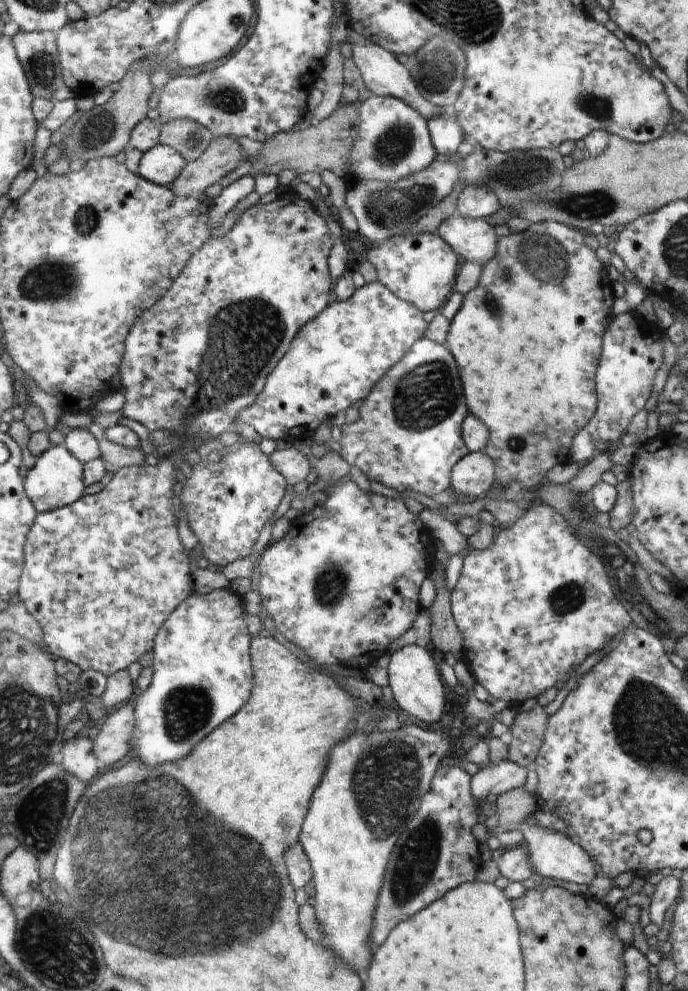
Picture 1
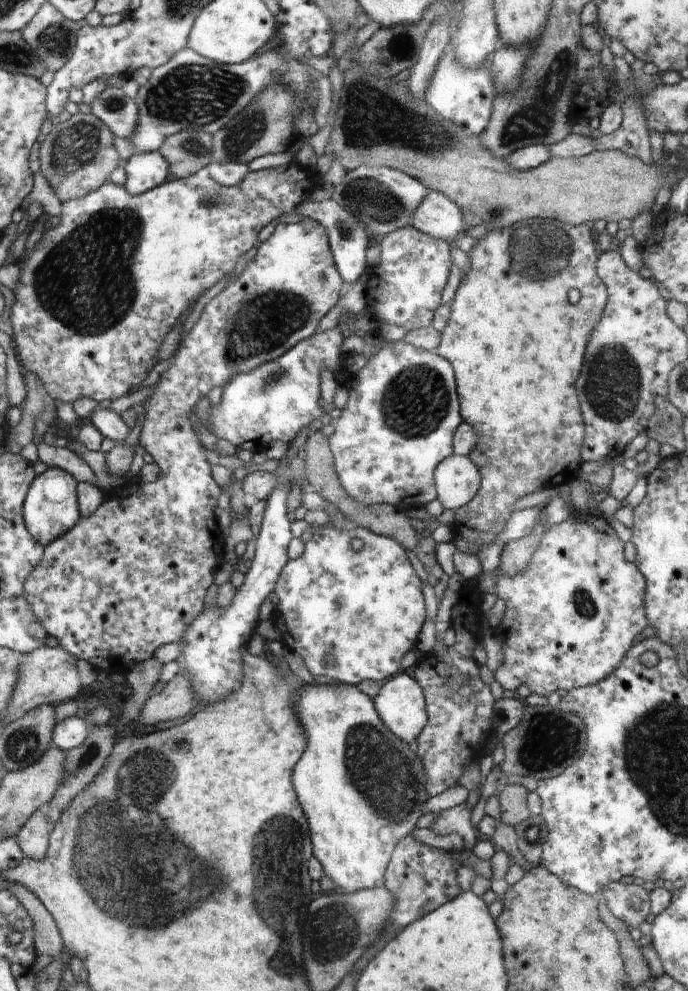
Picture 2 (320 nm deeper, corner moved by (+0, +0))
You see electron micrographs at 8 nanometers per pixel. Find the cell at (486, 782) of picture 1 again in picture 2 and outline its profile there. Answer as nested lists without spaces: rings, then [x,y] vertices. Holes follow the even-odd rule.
[[[462,803],[438,814],[438,818],[429,826],[429,830],[439,835],[458,833],[465,840],[465,848],[470,849],[477,841],[478,832],[470,824],[470,815]]]

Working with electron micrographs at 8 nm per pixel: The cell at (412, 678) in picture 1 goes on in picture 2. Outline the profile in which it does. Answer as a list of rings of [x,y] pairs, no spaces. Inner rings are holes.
[[[404,671],[396,674],[395,677],[389,678],[380,687],[374,701],[378,716],[405,743],[414,742],[417,736],[423,732],[423,728],[426,726],[428,720],[426,695],[416,678],[412,678],[412,676],[404,673]]]

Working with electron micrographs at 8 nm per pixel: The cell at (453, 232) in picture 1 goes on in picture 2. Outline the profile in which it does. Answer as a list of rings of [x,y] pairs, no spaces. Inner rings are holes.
[[[438,191],[429,192],[414,212],[410,225],[446,242],[454,238],[458,240],[465,231],[460,207]]]

